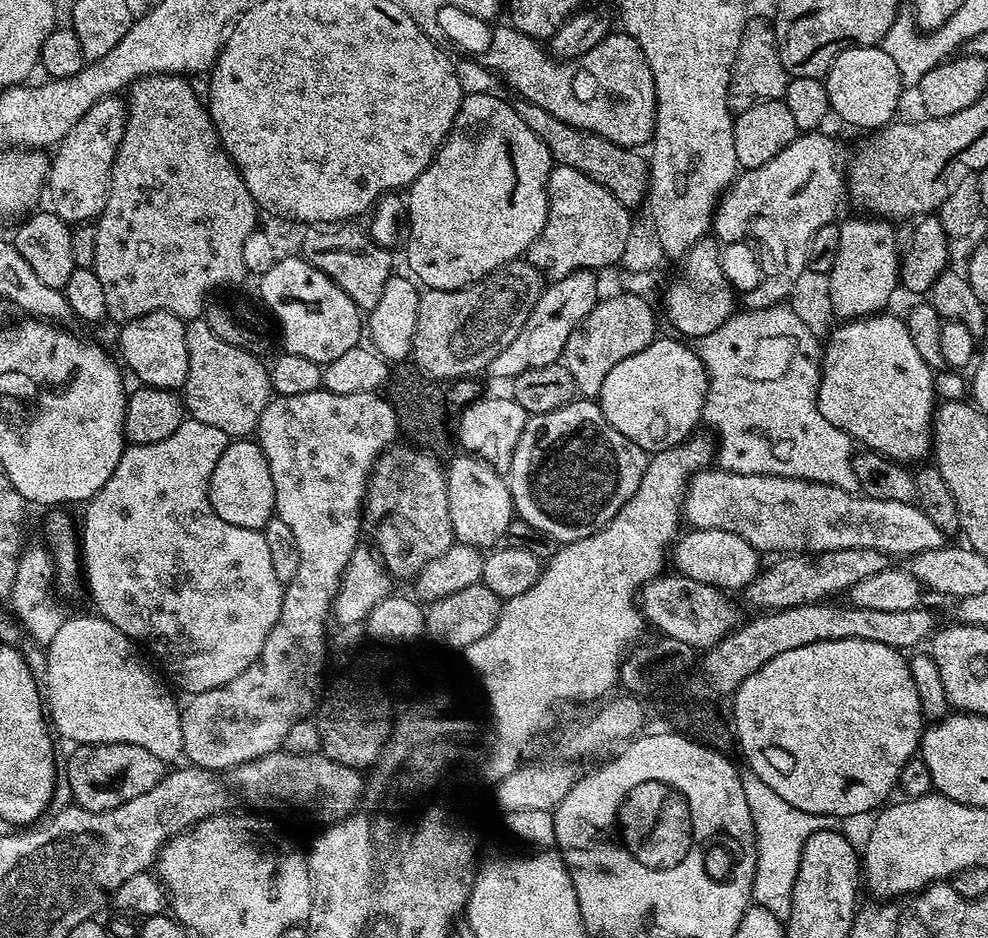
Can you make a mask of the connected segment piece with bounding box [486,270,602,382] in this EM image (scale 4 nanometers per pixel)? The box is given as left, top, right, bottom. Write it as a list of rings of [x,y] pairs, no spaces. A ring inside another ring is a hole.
[[[585,270],[551,281],[534,306],[530,318],[526,318],[526,326],[522,326],[518,338],[514,338],[514,342],[510,342],[510,346],[506,346],[506,350],[502,350],[502,354],[490,362],[487,375],[508,382],[512,377],[522,374],[522,370],[534,370],[534,366],[557,363],[563,357],[570,334],[601,299],[602,291],[596,285],[596,276],[595,271]]]

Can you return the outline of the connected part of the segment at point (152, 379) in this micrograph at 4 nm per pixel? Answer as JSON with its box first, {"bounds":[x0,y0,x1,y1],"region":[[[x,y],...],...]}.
{"bounds":[119,312,190,389],"region":[[[148,312],[136,320],[127,321],[120,332],[119,359],[123,367],[129,373],[132,371],[141,385],[149,388],[183,389],[190,366],[184,326],[185,321],[169,312]]]}

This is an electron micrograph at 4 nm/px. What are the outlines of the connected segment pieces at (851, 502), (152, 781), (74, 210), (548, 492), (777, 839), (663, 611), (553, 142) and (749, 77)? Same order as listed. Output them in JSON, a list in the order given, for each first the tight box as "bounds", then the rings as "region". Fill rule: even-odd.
[{"bounds":[682,470,946,558],"region":[[[705,470],[696,473],[688,482],[688,488],[684,491],[684,503],[682,505],[682,516],[685,521],[688,520],[693,529],[713,528],[714,530],[730,530],[730,534],[738,534],[742,538],[746,538],[746,542],[750,542],[750,546],[755,548],[761,554],[767,552],[776,552],[775,554],[792,554],[797,550],[807,550],[809,553],[829,552],[830,550],[850,550],[851,548],[869,548],[870,550],[878,550],[879,552],[887,552],[889,557],[907,558],[918,554],[922,550],[934,550],[935,548],[943,548],[946,544],[945,533],[940,531],[938,526],[934,526],[933,522],[927,518],[923,510],[916,504],[907,504],[906,502],[886,502],[882,498],[870,498],[863,494],[853,494],[835,488],[829,484],[820,484],[817,480],[798,480],[794,476],[743,476],[742,474],[734,474],[733,472],[725,472],[723,470]]]},{"bounds":[68,744,166,812],"region":[[[81,744],[73,747],[68,760],[68,788],[77,805],[91,812],[105,812],[111,808],[154,790],[166,775],[166,764],[142,746],[128,744]]]},{"bounds":[47,96,128,226],"region":[[[107,96],[99,100],[60,141],[50,160],[47,195],[52,195],[51,207],[69,226],[84,226],[104,213],[108,187],[112,185],[112,167],[118,146],[124,137],[128,109],[123,99]]]},{"bounds":[506,398,649,545],"region":[[[577,398],[558,410],[529,415],[522,438],[518,438],[518,446],[506,469],[515,515],[527,523],[529,529],[536,531],[537,528],[541,537],[561,545],[573,544],[578,538],[598,532],[606,522],[610,522],[610,518],[614,518],[614,514],[618,514],[618,510],[622,510],[622,506],[626,506],[642,482],[649,459],[649,453],[630,442],[626,434],[618,434],[618,430],[606,422],[595,399]]]},{"bounds":[740,770,822,922],"region":[[[750,770],[741,771],[740,781],[756,827],[756,873],[752,883],[752,900],[784,922],[792,909],[792,887],[798,874],[802,846],[806,838],[810,838],[810,834],[822,826],[822,820],[778,798],[778,794],[774,794],[774,790],[770,790],[770,786],[766,786],[766,782],[762,782]]]},{"bounds":[638,574,742,650],"region":[[[661,574],[649,580],[638,593],[638,607],[657,633],[684,642],[691,650],[707,650],[736,631],[742,623],[740,612],[727,591],[698,582],[689,576]]]},{"bounds":[515,99,650,210],"region":[[[521,99],[519,103],[515,105],[516,113],[520,115],[522,122],[526,122],[526,126],[530,126],[530,130],[534,130],[534,134],[538,134],[538,138],[546,142],[546,150],[550,150],[556,164],[574,166],[574,170],[582,170],[582,174],[598,182],[598,186],[610,190],[610,194],[614,194],[614,198],[618,198],[618,202],[622,202],[629,210],[635,209],[635,204],[645,203],[650,164],[645,157],[643,160],[639,156],[641,153],[637,149],[623,148],[606,138],[595,136],[593,132],[582,132],[579,128],[572,128],[566,122],[562,122],[562,118],[554,118],[550,110],[532,104],[529,100]]]},{"bounds":[728,15,790,114],"region":[[[753,15],[744,23],[742,42],[734,58],[728,87],[728,105],[733,114],[745,112],[750,106],[767,100],[783,100],[790,77],[780,61],[776,45],[776,30],[771,19]]]}]

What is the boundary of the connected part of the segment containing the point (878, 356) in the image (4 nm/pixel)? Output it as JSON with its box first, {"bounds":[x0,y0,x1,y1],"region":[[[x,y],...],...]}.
{"bounds":[816,314,938,462],"region":[[[877,314],[861,316],[841,323],[822,348],[822,367],[820,369],[820,389],[816,395],[816,404],[820,407],[822,418],[847,436],[852,437],[857,445],[879,452],[890,460],[909,462],[923,461],[932,450],[930,425],[938,397],[934,387],[934,371],[922,360],[910,338],[910,330],[899,316]]]}

